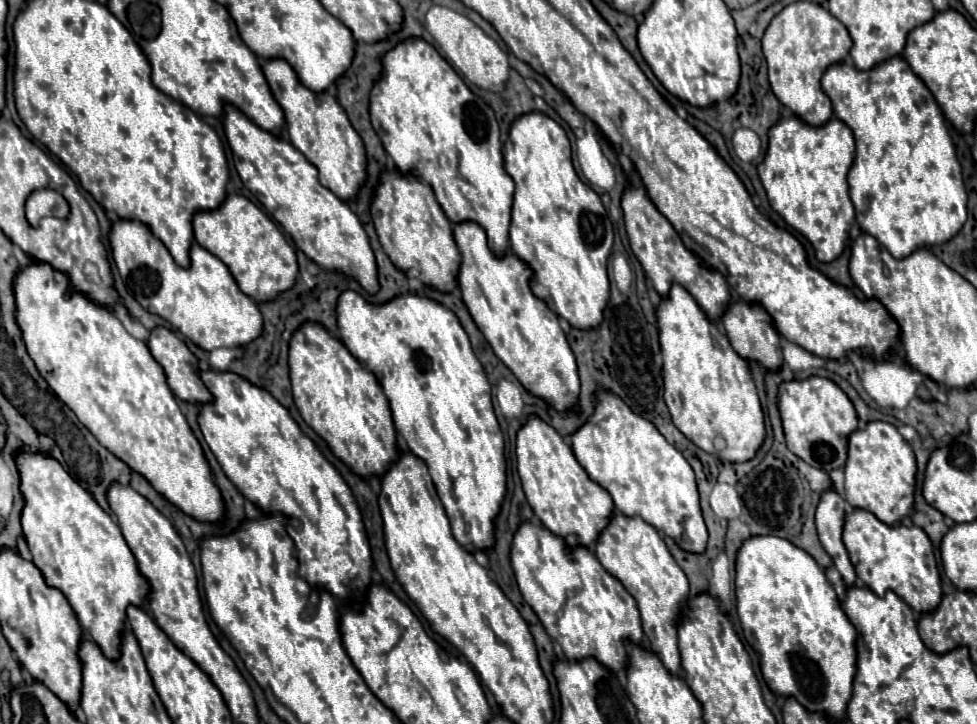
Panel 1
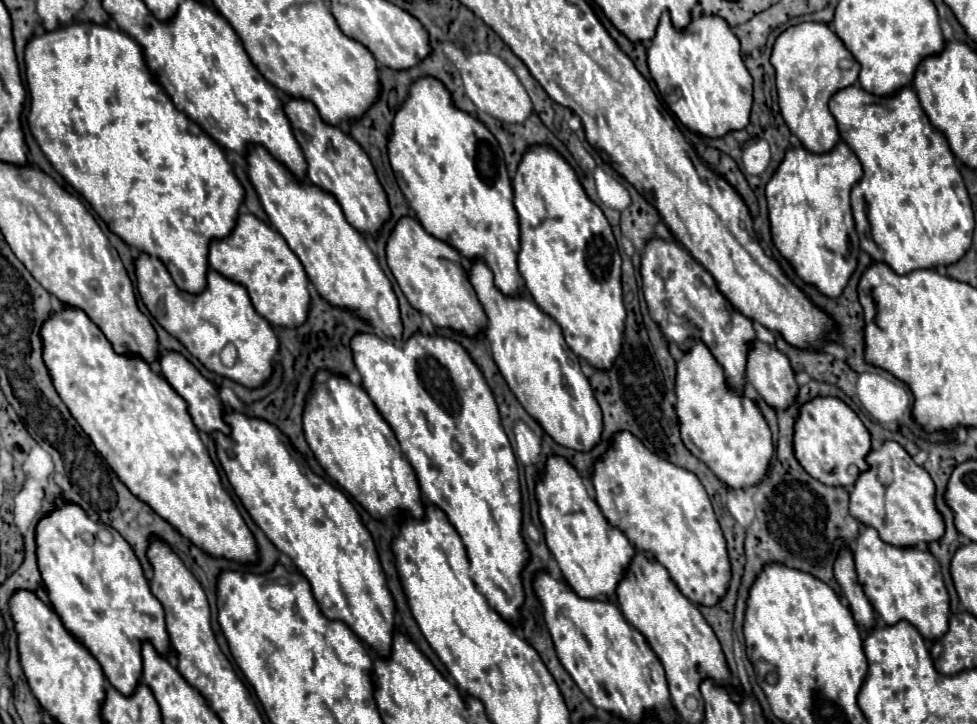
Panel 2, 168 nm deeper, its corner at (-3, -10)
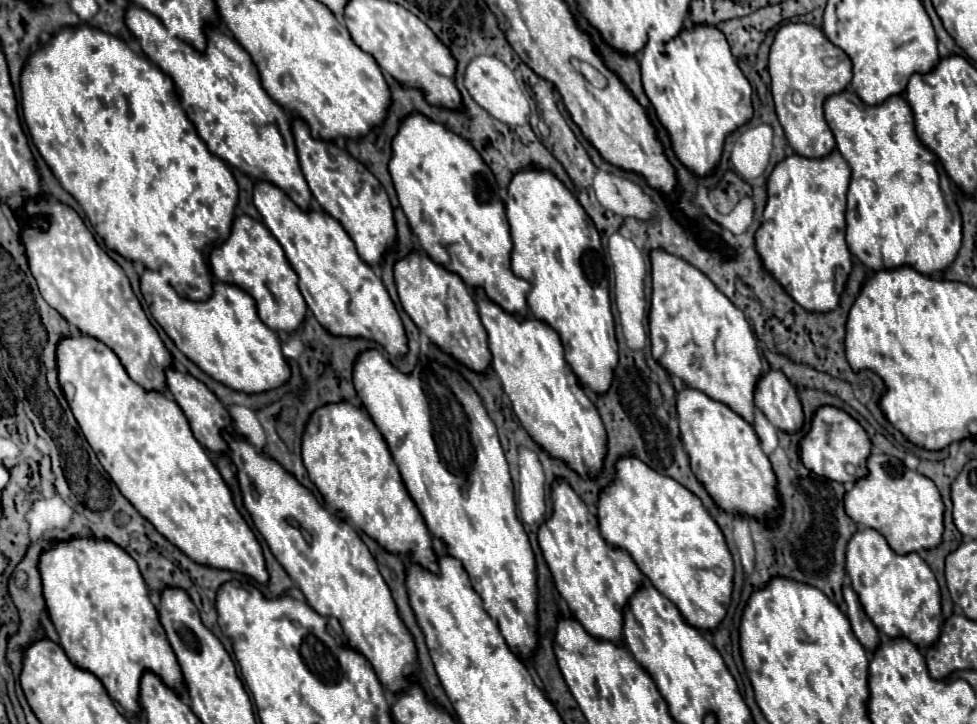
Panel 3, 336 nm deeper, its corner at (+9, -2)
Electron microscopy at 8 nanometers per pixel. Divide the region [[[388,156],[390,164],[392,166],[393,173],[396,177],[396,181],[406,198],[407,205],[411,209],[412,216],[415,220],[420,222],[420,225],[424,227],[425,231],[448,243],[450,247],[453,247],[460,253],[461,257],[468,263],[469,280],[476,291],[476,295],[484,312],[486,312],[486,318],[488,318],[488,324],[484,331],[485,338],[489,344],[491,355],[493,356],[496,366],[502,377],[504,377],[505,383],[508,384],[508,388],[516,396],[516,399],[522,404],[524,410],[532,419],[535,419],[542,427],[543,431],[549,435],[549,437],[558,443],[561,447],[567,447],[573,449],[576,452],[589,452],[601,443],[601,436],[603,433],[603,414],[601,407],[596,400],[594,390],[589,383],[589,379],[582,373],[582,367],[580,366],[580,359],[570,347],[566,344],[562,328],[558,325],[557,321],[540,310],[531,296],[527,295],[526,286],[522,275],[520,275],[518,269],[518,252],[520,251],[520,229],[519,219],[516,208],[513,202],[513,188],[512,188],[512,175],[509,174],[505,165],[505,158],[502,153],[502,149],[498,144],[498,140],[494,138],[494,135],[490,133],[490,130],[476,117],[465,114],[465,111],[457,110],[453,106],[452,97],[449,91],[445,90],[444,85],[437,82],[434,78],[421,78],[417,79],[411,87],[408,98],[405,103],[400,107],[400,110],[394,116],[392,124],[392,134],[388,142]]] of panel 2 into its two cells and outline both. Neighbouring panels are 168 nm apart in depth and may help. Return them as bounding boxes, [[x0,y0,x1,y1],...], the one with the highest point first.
[[388,78,527,297],[468,260,603,452]]

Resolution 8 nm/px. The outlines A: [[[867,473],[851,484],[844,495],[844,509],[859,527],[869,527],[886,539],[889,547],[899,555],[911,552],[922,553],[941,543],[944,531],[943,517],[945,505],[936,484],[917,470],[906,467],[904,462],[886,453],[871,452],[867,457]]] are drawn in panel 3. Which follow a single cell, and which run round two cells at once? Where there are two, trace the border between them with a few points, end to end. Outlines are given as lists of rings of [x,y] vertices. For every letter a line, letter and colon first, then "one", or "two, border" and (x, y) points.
A: one

